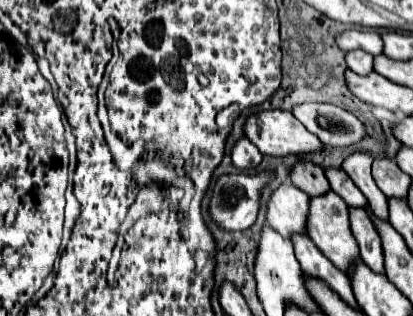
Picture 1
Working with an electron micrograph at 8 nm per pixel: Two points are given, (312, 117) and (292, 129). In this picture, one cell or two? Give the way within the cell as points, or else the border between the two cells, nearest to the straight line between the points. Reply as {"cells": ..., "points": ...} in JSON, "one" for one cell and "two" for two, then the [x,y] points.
{"cells":"two","points":[[291,110],[291,113],[299,121],[303,122],[305,129],[316,135],[321,140],[321,143],[324,143],[324,146]]}

